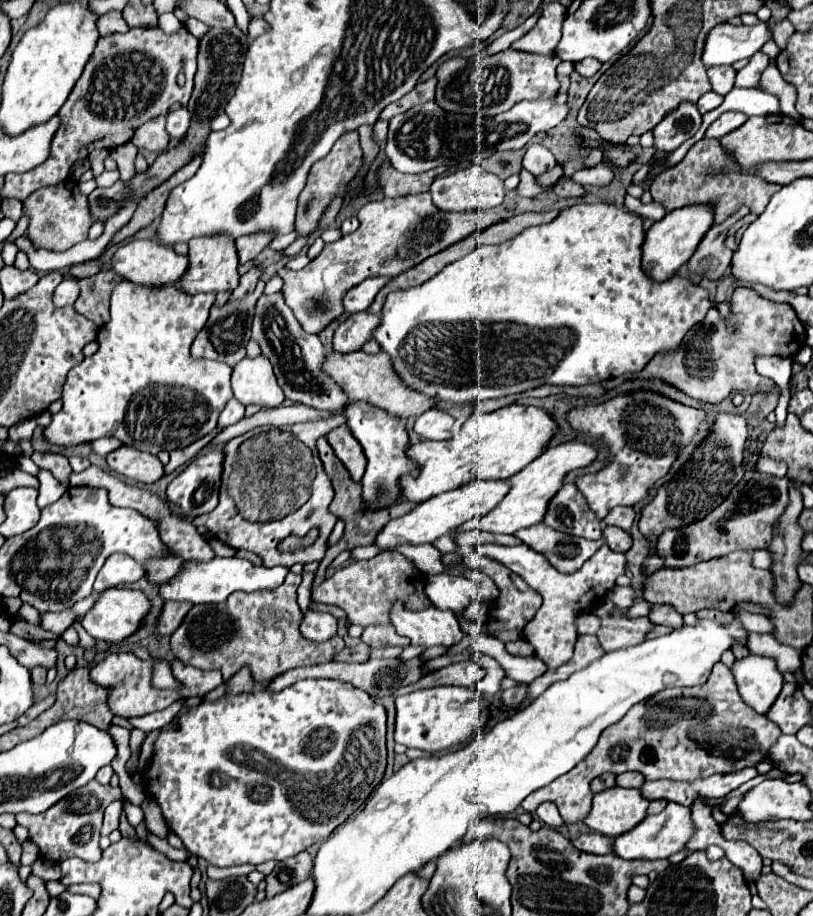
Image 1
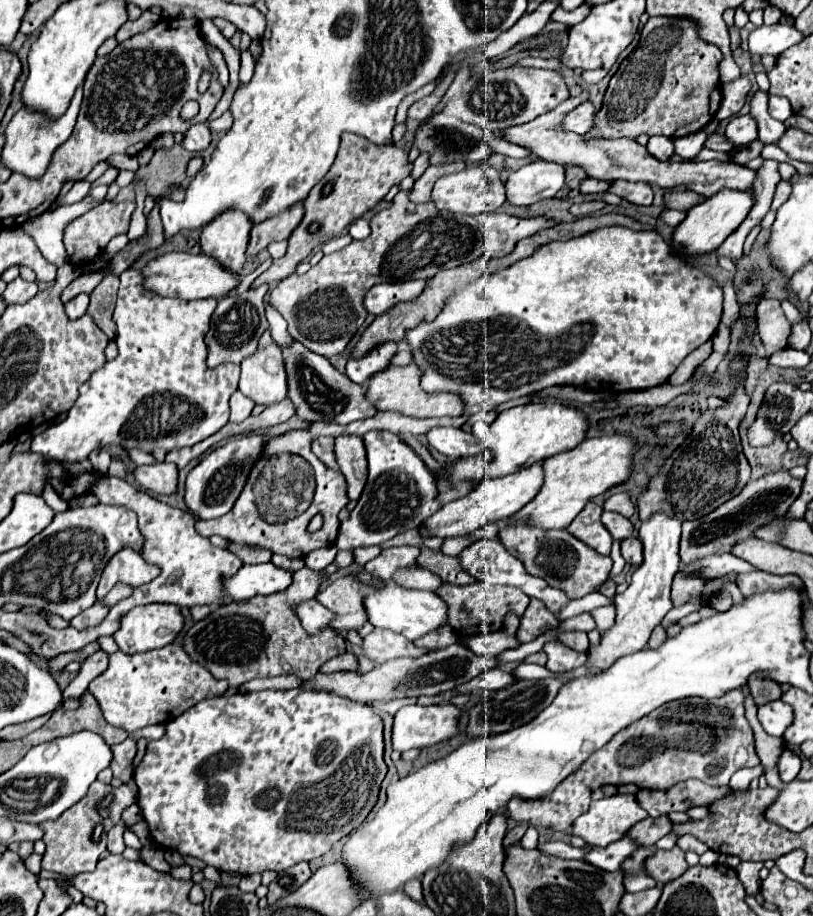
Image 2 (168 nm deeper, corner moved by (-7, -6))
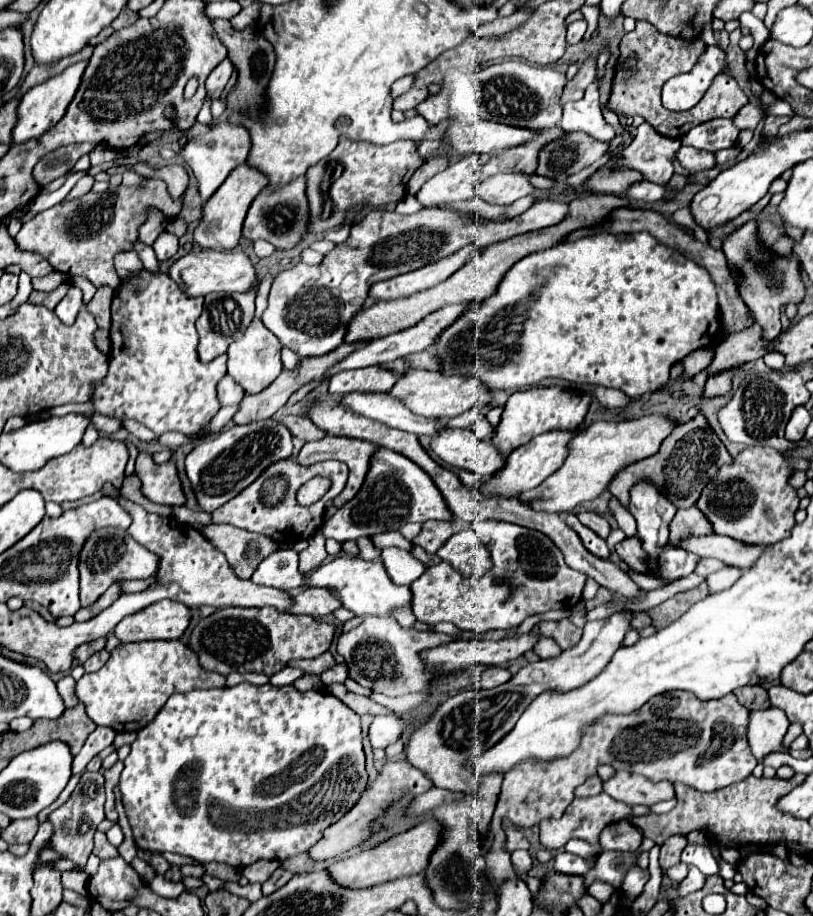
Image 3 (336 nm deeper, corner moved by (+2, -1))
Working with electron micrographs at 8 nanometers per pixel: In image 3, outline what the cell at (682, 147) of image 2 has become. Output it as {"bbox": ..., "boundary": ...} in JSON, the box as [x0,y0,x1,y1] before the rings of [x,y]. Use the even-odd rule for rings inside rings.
{"bbox":[678,146,716,174],"boundary":[[[682,146],[682,148],[680,148],[680,152],[678,152],[678,162],[680,162],[690,174],[696,174],[696,172],[702,172],[702,170],[710,170],[710,168],[716,166],[714,154],[704,152],[704,150],[694,150],[694,148],[688,148],[688,146]]]}

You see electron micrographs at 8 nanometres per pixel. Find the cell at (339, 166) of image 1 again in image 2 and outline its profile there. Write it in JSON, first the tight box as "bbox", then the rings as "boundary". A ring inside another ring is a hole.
{"bbox":[251,133,411,289],"boundary":[[[343,133],[341,147],[337,153],[335,163],[327,171],[327,175],[311,189],[311,195],[303,201],[305,215],[299,227],[289,237],[289,249],[285,257],[275,259],[273,265],[261,273],[253,283],[251,289],[267,283],[273,285],[287,275],[295,271],[295,267],[313,253],[315,247],[319,247],[323,241],[329,241],[337,237],[347,225],[351,225],[355,219],[367,215],[375,205],[389,193],[389,189],[405,179],[411,173],[411,165],[407,161],[407,153],[395,145],[375,145],[361,135],[355,133]]]}

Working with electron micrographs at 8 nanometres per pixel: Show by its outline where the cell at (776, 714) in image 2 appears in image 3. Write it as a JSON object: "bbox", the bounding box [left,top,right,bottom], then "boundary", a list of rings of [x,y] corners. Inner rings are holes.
{"bbox":[748,708,790,762],"boundary":[[[778,708],[756,710],[750,714],[748,726],[748,742],[752,746],[752,754],[758,762],[762,762],[772,752],[784,752],[784,734],[790,722],[786,714]]]}

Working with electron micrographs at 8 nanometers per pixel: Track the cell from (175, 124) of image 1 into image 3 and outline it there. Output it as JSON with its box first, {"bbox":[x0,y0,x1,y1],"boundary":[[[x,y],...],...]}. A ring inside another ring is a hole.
{"bbox":[180,118,252,202],"boundary":[[[228,118],[216,122],[216,126],[210,128],[206,134],[188,140],[188,144],[182,148],[180,156],[192,168],[192,172],[198,180],[198,192],[200,192],[202,202],[206,202],[218,190],[218,186],[226,180],[226,176],[238,164],[246,162],[250,146],[252,146],[252,140],[250,140],[248,128],[242,124],[232,124]]]}

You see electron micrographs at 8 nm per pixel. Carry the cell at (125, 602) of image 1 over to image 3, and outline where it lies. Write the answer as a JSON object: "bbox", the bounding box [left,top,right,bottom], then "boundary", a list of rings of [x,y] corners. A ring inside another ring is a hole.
{"bbox":[114,602,192,642],"boundary":[[[156,602],[132,616],[126,616],[114,628],[120,642],[142,642],[142,640],[178,640],[188,624],[192,612],[180,602]]]}

